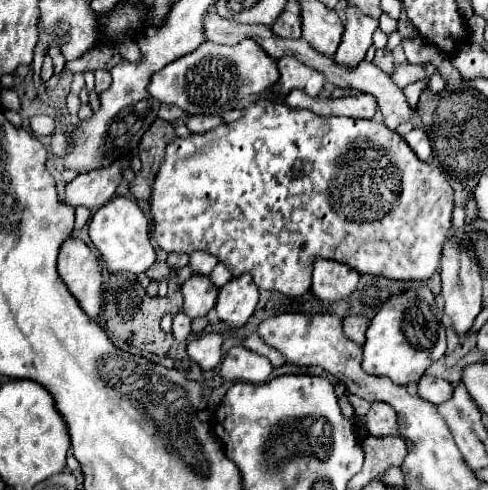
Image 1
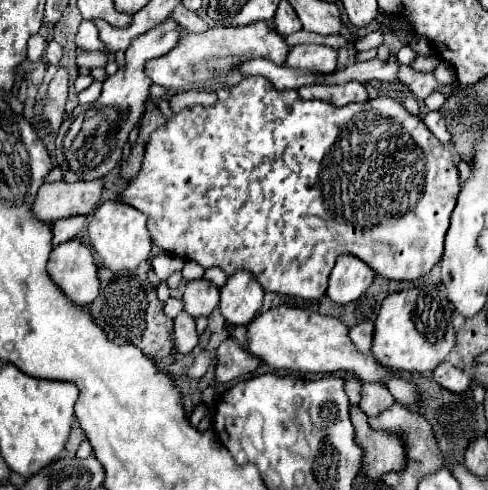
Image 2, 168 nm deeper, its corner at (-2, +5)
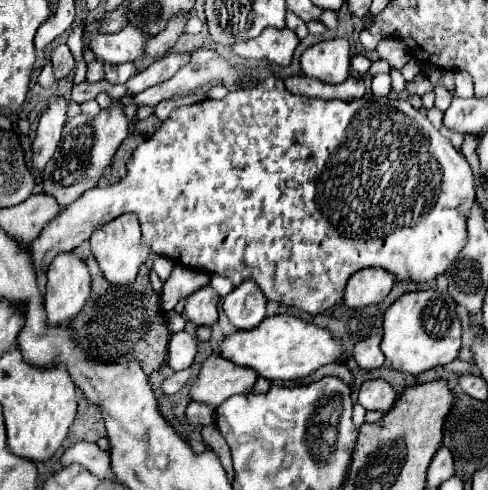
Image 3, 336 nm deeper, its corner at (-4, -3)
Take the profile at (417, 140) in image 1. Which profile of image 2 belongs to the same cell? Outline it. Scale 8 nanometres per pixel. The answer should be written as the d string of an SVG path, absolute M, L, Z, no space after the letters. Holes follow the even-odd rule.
M429 112L429 114L423 118L423 122L427 124L429 132L431 132L437 140L441 140L441 144L449 144L451 136L449 136L449 132L447 132L447 128L445 128L445 120L443 120L443 116L441 116L439 112Z

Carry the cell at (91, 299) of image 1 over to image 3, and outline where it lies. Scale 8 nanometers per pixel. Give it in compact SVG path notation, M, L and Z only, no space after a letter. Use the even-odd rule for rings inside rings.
M73 252L59 254L47 272L45 314L49 326L67 324L87 302L91 294L91 276L81 258Z

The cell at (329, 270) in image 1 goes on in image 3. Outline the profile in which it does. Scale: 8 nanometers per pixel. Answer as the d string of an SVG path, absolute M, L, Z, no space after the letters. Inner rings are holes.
M365 268L349 278L343 300L349 308L379 304L391 292L393 284L395 276L391 272L383 268Z

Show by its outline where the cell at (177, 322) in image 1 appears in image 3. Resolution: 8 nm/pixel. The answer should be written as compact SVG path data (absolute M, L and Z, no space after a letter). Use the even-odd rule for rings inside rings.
M185 330L171 334L169 340L169 354L167 354L167 366L171 370L185 370L191 366L193 358L197 354L197 342L191 334L187 334Z

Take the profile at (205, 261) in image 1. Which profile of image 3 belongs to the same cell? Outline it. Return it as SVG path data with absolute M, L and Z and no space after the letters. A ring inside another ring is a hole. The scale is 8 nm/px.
M177 264L167 282L163 284L163 300L161 300L163 310L165 312L173 310L181 298L187 298L189 294L197 292L209 282L211 282L209 272L201 272L195 268L181 268L181 264Z

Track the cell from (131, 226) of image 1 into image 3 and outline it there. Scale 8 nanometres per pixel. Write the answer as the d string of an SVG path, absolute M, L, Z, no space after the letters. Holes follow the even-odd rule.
M121 214L119 218L111 220L109 224L97 228L91 234L89 242L91 242L91 252L93 252L101 272L109 284L131 284L131 282L135 282L139 266L145 262L145 258L151 252L141 242L141 226L139 226L139 220L135 214Z

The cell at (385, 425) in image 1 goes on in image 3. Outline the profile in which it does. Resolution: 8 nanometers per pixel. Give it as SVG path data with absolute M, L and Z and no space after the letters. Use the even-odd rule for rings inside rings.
M367 380L363 382L359 390L359 404L365 410L379 410L379 412L389 412L391 406L397 400L397 392L391 388L389 382L385 380Z

